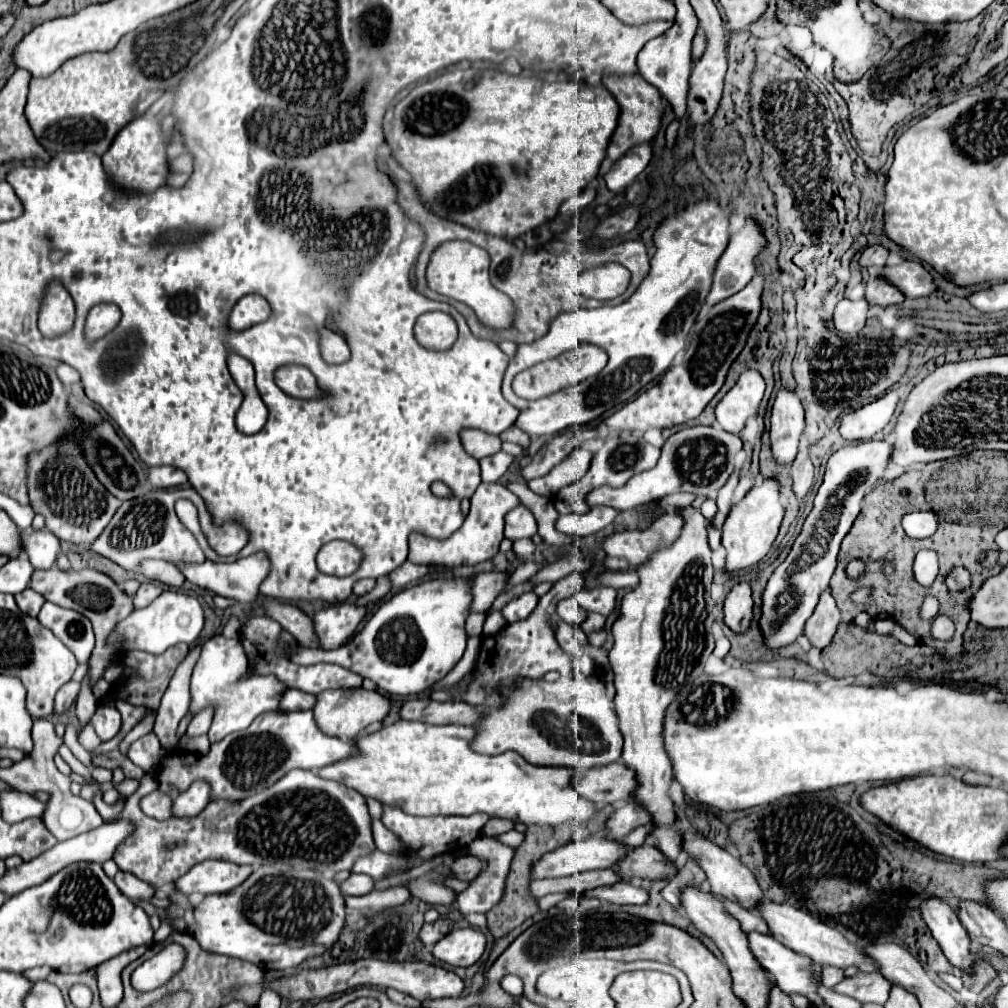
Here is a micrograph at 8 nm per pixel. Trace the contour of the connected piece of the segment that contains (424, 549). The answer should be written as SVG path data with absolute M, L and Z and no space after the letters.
M481 483L473 493L471 511L467 515L467 523L459 531L455 531L449 539L429 539L423 535L409 535L409 561L417 565L443 565L443 567L459 567L459 565L475 565L491 559L499 551L499 543L503 541L503 527L505 515L519 505L517 495L507 491L501 483Z

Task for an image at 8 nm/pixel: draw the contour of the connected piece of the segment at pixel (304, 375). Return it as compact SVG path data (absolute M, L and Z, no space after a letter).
M283 365L275 371L275 383L291 397L311 399L319 395L315 375L303 365Z

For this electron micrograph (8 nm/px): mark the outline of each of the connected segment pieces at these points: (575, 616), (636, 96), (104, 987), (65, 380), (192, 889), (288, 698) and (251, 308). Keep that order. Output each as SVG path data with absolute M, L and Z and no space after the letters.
M573 597L561 599L561 603L557 603L557 615L569 625L579 625L581 621L585 621L585 611L581 611Z
M623 75L623 77L605 77L603 85L607 87L607 91L615 97L615 101L619 103L619 123L617 123L617 131L613 133L611 141L609 141L609 149L607 155L609 159L605 159L607 165L611 165L613 161L617 161L617 157L625 155L625 151L629 151L631 147L635 147L637 143L649 141L657 135L659 125L661 125L661 115L663 115L663 99L661 93L649 85L641 75Z
M139 947L127 953L121 953L117 957L113 957L111 961L101 963L99 967L95 967L95 977L97 977L97 987L99 987L99 995L105 1007L115 1007L121 997L123 997L123 985L121 985L121 971L135 961L137 957L141 957L145 953L147 947Z
M59 363L59 365L57 365L57 375L59 375L59 379L61 379L61 383L63 383L65 387L69 387L69 385L73 385L73 383L79 383L79 373L77 373L73 367L65 365L65 363Z
M209 859L195 865L189 873L173 881L173 887L183 895L193 893L193 898L198 900L201 895L202 901L207 895L231 891L233 887L241 885L249 875L249 865L235 865L221 859Z
M287 689L283 699L281 699L281 709L283 711L307 711L315 707L315 695L309 695L299 689Z
M245 295L231 311L229 327L233 329L247 329L261 321L267 321L271 315L271 307L265 297L261 295Z

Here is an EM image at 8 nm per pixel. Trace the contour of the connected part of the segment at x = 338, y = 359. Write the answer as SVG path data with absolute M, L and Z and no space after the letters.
M321 327L319 329L319 349L321 349L321 357L325 363L345 363L349 359L349 347L345 343L345 339L327 329L327 327Z

